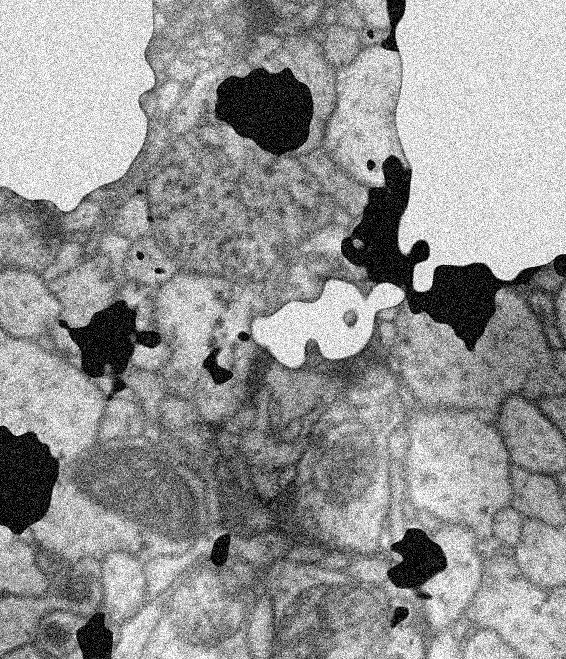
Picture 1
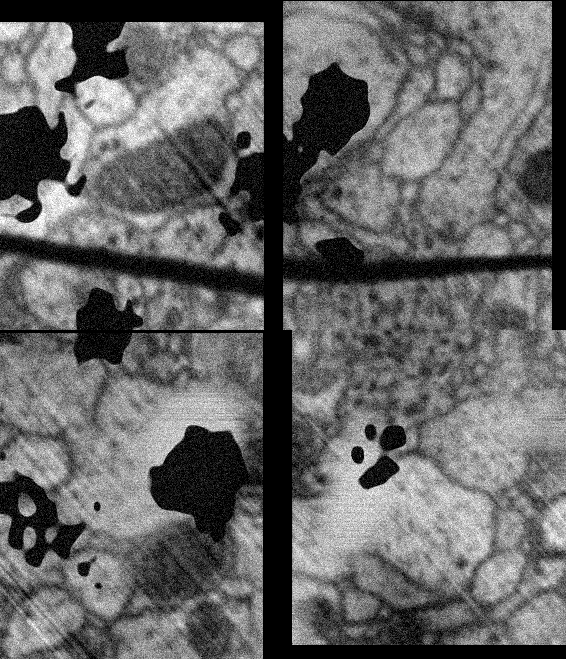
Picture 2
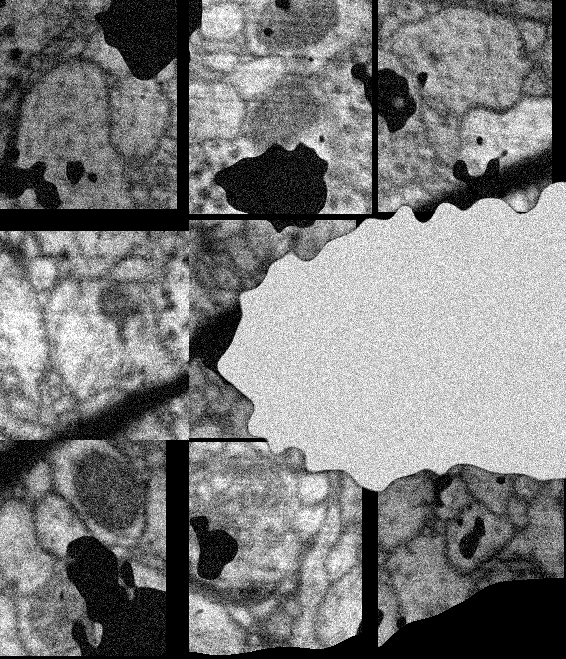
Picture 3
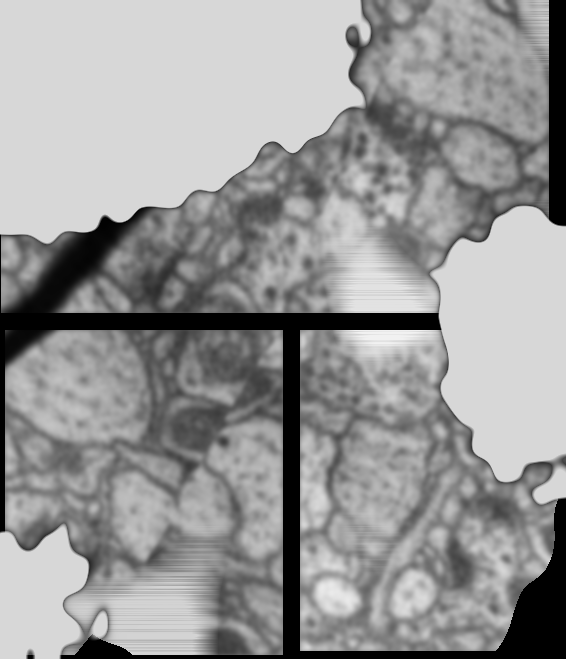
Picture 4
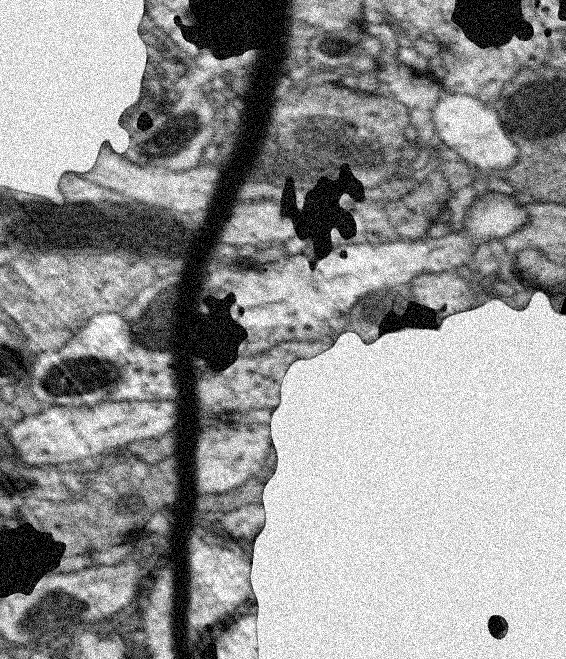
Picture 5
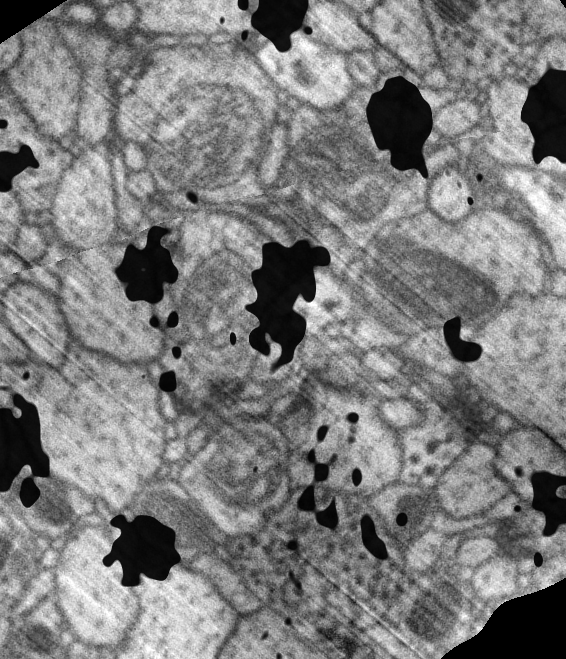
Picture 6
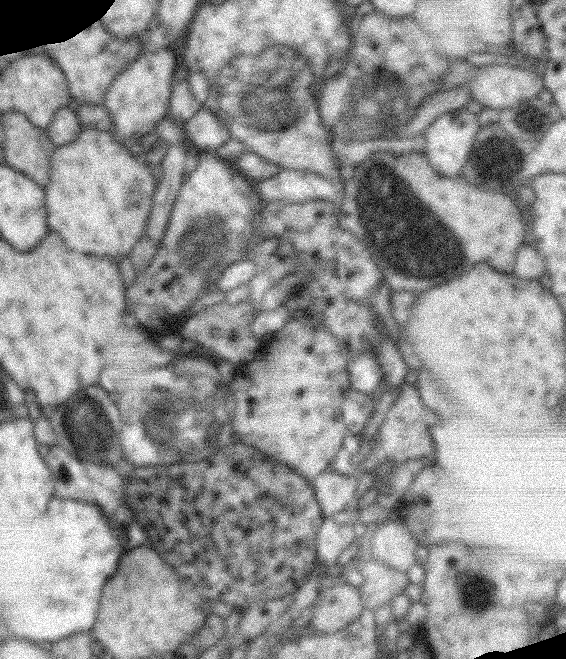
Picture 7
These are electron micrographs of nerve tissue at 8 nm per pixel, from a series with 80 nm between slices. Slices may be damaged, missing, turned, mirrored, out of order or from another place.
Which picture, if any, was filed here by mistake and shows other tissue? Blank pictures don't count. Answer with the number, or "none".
5

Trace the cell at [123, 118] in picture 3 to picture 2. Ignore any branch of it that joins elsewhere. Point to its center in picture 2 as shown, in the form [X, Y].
[417, 147]

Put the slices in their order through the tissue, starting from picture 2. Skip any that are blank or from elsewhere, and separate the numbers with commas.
2, 7, 1, 6, 4, 3

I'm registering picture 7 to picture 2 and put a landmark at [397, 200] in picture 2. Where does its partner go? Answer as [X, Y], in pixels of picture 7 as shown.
[416, 450]

